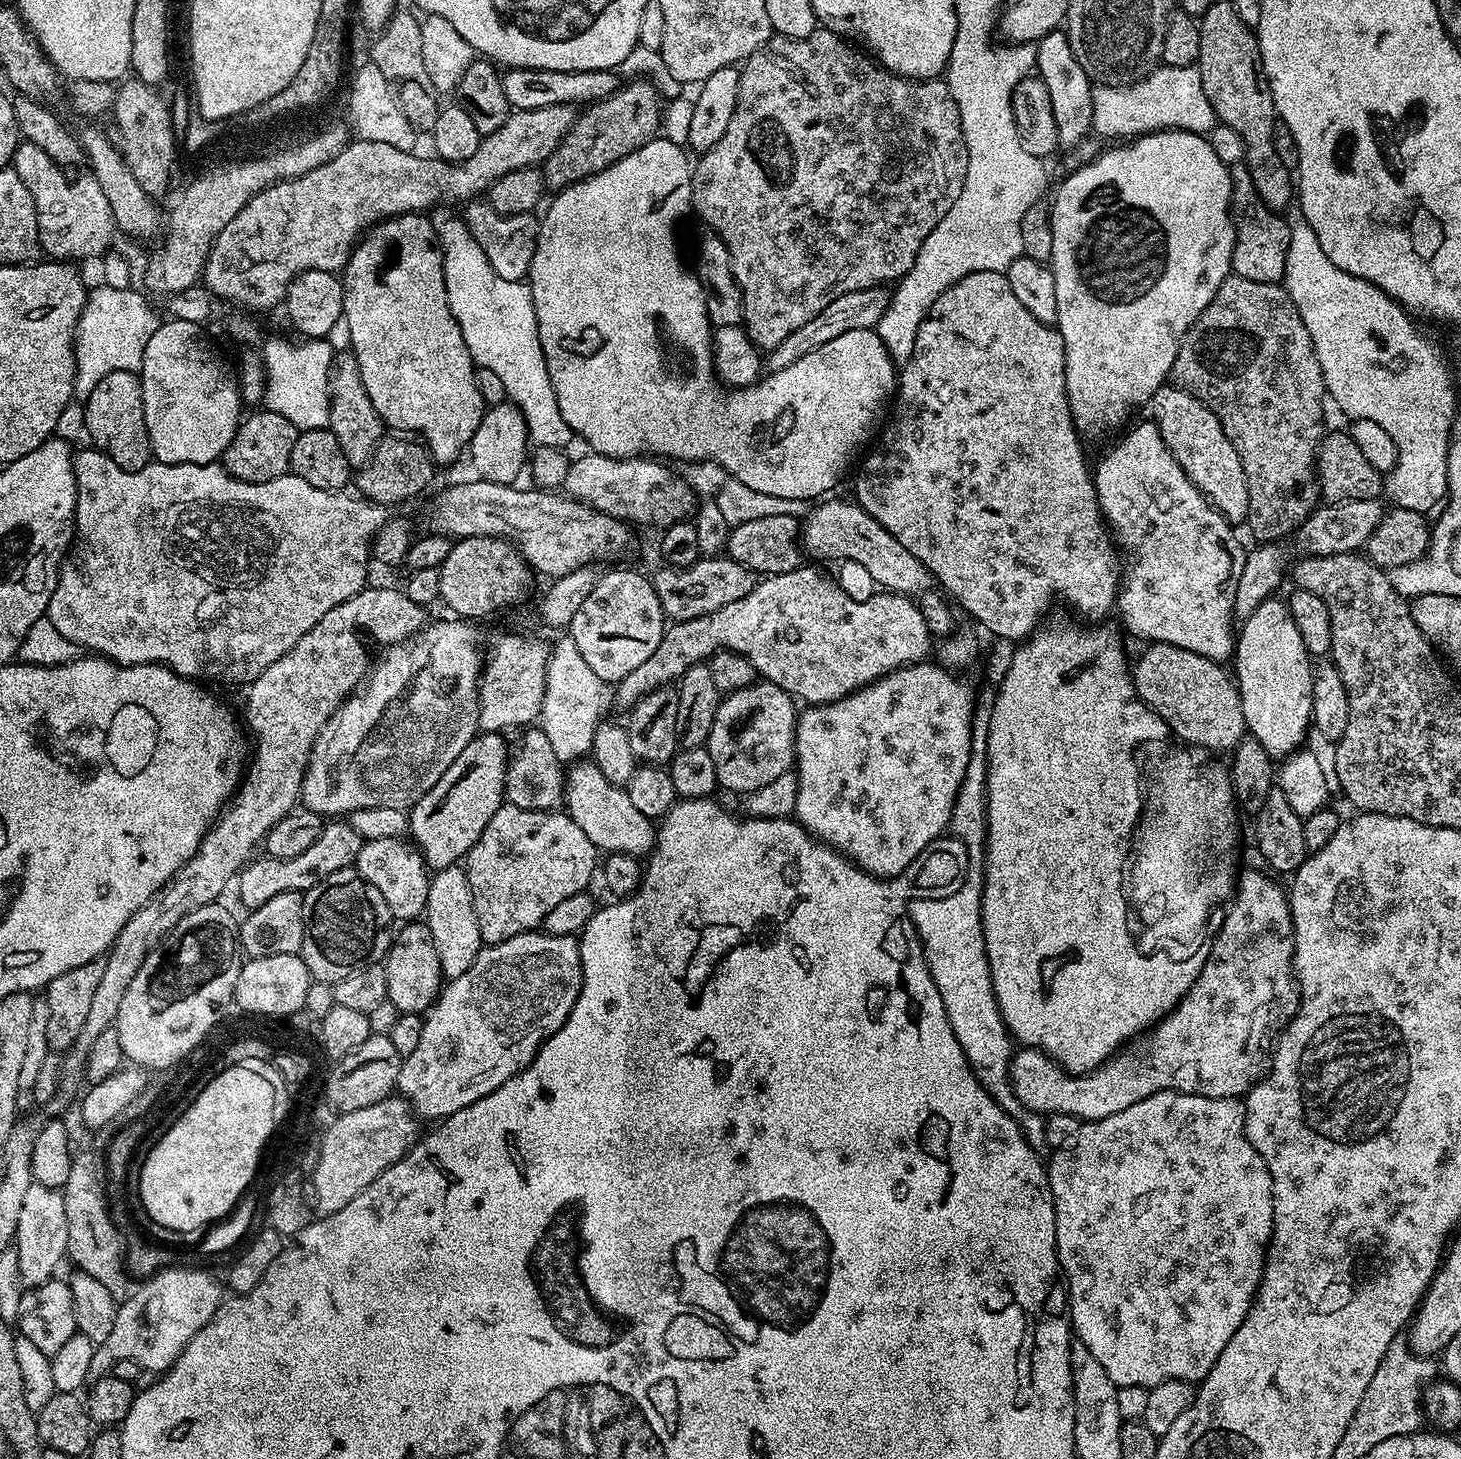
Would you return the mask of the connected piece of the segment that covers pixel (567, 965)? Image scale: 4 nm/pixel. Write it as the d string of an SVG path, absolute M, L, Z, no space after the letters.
M533 930L518 934L509 940L503 940L500 944L489 944L481 947L478 958L474 958L470 970L466 970L466 974L461 976L451 977L443 985L440 995L436 997L436 1003L428 1009L424 1016L422 1038L418 1041L417 1048L400 1061L400 1073L398 1074L399 1095L412 1105L412 1110L417 1117L424 1119L425 1116L426 1119L432 1120L431 1122L436 1122L445 1116L453 1116L458 1110L478 1102L478 1098L498 1090L498 1086L502 1086L502 1082L506 1082L511 1076L516 1075L521 1068L525 1068L536 1057L536 1051L544 1046L545 1040L549 1036L553 1036L563 1026L574 1006L574 1002L580 996L580 987L583 981L580 942L576 936L555 936L543 930Z

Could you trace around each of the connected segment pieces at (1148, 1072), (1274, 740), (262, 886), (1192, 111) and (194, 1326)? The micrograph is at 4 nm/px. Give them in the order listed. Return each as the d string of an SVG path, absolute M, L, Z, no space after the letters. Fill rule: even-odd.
M1241 871L1238 876L1238 883L1234 889L1234 895L1227 905L1228 913L1224 916L1224 925L1216 932L1216 937L1212 940L1212 949L1204 956L1204 965L1200 971L1200 976L1190 986L1190 990L1181 1000L1176 1003L1175 1008L1160 1020L1156 1021L1147 1032L1140 1033L1139 1036L1132 1037L1127 1044L1117 1051L1115 1056L1105 1060L1103 1064L1094 1072L1077 1074L1067 1072L1061 1068L1056 1061L1049 1058L1045 1052L1039 1048L1021 1047L1013 1055L1012 1064L1008 1068L1008 1076L1012 1080L1012 1086L1016 1090L1018 1102L1022 1102L1025 1110L1032 1114L1070 1114L1082 1122L1097 1120L1098 1118L1110 1118L1110 1114L1118 1114L1118 1110L1126 1110L1126 1106L1134 1106L1142 1098L1150 1098L1150 1094L1159 1092L1185 1092L1195 1096L1209 1096L1210 1098L1240 1098L1247 1093L1248 1089L1261 1079L1266 1072L1266 1061L1274 1047L1274 1037L1281 1031L1282 1021L1285 1019L1284 1012L1291 1013L1298 1000L1298 985L1292 970L1292 951L1294 950L1294 930L1292 929L1292 915L1288 905L1288 892L1280 889L1271 875L1263 876L1260 872Z
M1283 599L1264 600L1239 625L1234 640L1236 688L1242 698L1245 729L1273 758L1287 758L1305 743L1312 722L1313 661Z
M340 818L333 819L325 823L322 834L318 834L318 839L307 850L302 850L302 854L285 860L256 858L245 864L238 876L240 900L245 904L245 909L251 910L262 906L262 902L274 898L274 894L279 892L303 894L318 882L322 882L322 878L330 878L330 874L336 873L337 870L353 867L358 858L358 850L364 842L364 837L358 834L358 830L352 828L351 823Z
M1196 64L1190 66L1157 66L1144 77L1130 84L1105 84L1093 87L1092 126L1095 135L1135 138L1150 132L1175 130L1208 134L1218 124L1214 106L1202 90L1202 74Z
M170 1266L143 1281L136 1292L116 1309L114 1327L103 1344L97 1344L89 1369L86 1386L90 1387L111 1373L116 1362L134 1360L143 1371L162 1374L172 1367L182 1350L220 1308L222 1295L216 1281L196 1268Z

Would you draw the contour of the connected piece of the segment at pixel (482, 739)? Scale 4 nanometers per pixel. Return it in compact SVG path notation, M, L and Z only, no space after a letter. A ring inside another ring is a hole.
M498 732L478 734L450 762L446 774L430 786L426 794L410 809L408 826L415 847L424 858L429 869L439 870L459 865L468 851L482 838L486 822L505 803L504 779L510 759L510 747L505 737ZM416 839L416 840L415 840Z

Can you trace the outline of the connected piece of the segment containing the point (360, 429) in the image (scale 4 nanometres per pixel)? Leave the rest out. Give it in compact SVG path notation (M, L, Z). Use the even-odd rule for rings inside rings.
M337 351L332 361L332 371L328 373L328 397L330 398L330 418L328 427L342 450L346 450L346 458L353 469L359 470L371 460L376 448L386 435L384 419L374 410L374 402L370 402L370 394L366 394L366 386L360 381L358 362L351 351Z

